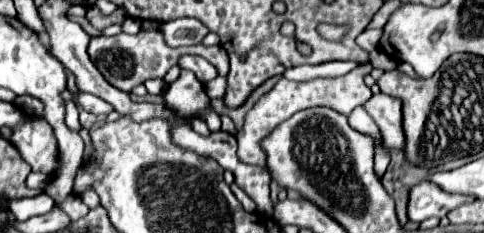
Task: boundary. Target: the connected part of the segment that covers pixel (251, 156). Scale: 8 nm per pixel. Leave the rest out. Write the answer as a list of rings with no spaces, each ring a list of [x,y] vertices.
[[[360,64],[356,66],[352,72],[348,72],[346,76],[338,76],[338,78],[314,78],[308,82],[292,82],[288,78],[280,78],[276,82],[276,86],[266,92],[260,100],[256,100],[256,104],[252,106],[252,110],[244,116],[244,126],[242,130],[236,134],[238,140],[238,158],[242,162],[248,164],[258,164],[258,166],[266,166],[266,154],[260,148],[260,140],[272,132],[272,128],[278,122],[284,122],[286,118],[290,118],[290,114],[310,108],[310,106],[328,106],[334,108],[340,114],[350,114],[356,106],[364,104],[366,100],[370,100],[372,92],[364,82],[364,76],[372,72],[370,64]]]

